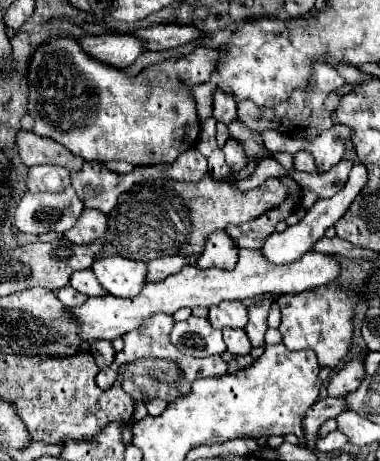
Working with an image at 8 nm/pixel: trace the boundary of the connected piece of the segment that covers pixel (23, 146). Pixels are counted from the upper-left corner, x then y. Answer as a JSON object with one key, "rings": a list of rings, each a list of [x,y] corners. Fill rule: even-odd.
{"rings":[[[16,132],[16,146],[20,152],[20,158],[26,166],[36,164],[58,164],[68,170],[78,170],[82,166],[82,158],[74,158],[70,150],[64,150],[56,140],[38,136],[34,132]]]}

